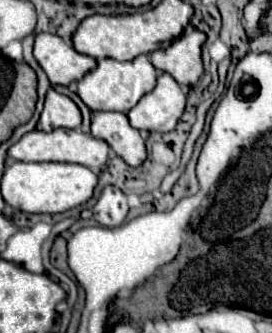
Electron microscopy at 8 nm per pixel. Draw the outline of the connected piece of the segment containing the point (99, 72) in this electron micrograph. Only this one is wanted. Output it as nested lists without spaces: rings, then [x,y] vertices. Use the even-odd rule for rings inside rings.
[[[139,55],[131,61],[115,61],[115,59],[99,59],[97,67],[89,71],[81,81],[77,95],[91,111],[119,111],[127,113],[131,107],[137,105],[137,101],[149,93],[155,87],[157,81],[157,69],[149,61],[147,55]]]

